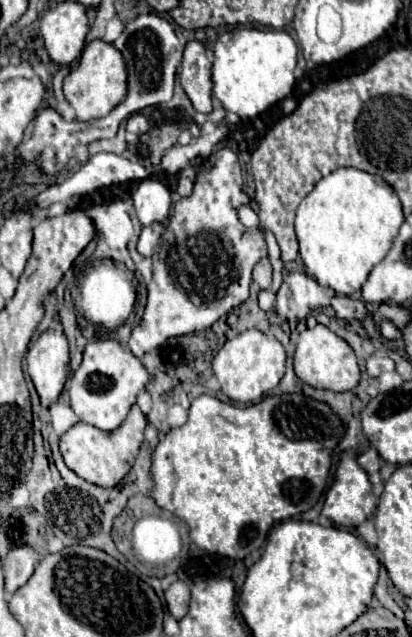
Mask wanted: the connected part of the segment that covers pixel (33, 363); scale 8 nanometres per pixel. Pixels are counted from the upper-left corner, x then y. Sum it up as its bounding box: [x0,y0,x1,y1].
[28,330,68,406]

